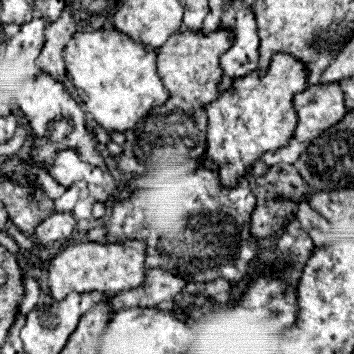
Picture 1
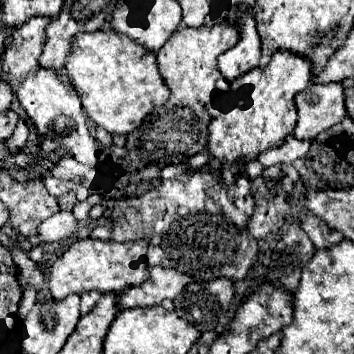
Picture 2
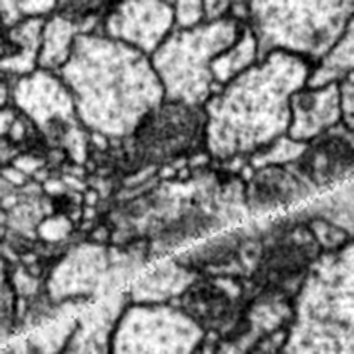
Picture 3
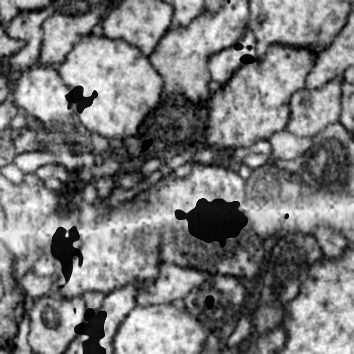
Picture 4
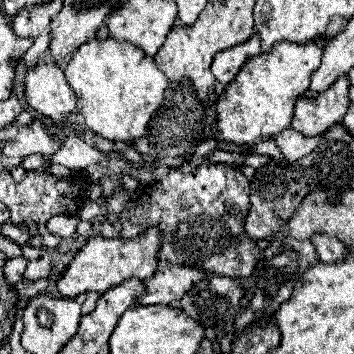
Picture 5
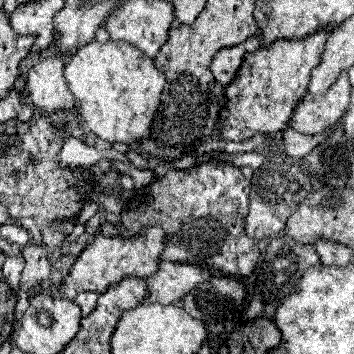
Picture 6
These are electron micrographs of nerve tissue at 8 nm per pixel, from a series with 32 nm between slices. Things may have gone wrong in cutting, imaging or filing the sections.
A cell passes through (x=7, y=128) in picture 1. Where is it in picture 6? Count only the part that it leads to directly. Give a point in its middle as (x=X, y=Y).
(x=1, y=111)

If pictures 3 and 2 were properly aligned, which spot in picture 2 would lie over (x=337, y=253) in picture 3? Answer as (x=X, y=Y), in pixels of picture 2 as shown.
(x=332, y=255)

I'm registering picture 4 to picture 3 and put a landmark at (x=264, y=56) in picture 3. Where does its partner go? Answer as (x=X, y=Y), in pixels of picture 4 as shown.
(x=264, y=54)

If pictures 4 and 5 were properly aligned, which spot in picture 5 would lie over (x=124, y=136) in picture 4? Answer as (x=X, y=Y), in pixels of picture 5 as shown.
(x=129, y=136)

